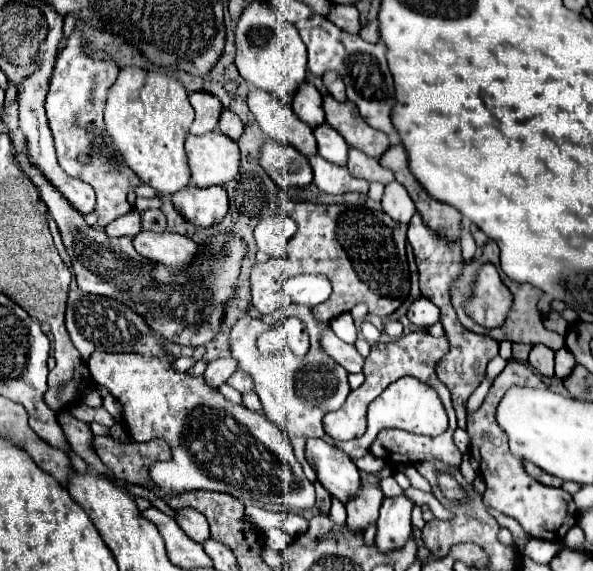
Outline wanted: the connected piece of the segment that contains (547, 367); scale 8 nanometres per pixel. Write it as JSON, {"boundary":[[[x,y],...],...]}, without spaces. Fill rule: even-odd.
{"boundary":[[[537,344],[537,346],[533,346],[533,350],[531,350],[531,354],[529,354],[529,364],[531,364],[539,374],[543,374],[543,376],[547,376],[547,378],[553,378],[553,376],[555,376],[553,356],[555,356],[553,350],[549,350],[547,346]]]}

